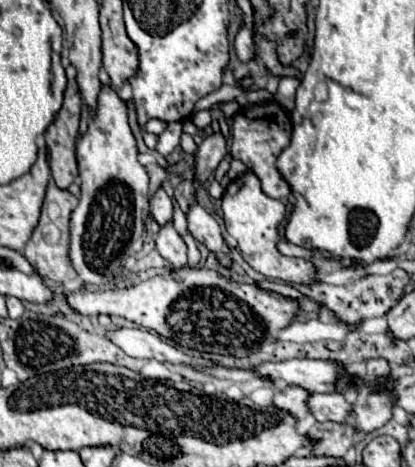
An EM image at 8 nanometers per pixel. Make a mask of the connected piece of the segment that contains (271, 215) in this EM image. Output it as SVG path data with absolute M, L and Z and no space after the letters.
M246 171L244 175L230 181L230 185L226 187L226 191L222 195L222 213L224 213L226 231L236 239L238 251L242 253L244 261L250 263L252 269L256 269L258 273L262 273L270 279L282 279L290 285L316 283L316 267L312 261L284 257L278 251L278 247L276 247L280 241L278 227L280 227L282 219L286 217L286 205L282 201L270 199L268 195L264 195L260 189L260 179L252 171Z

